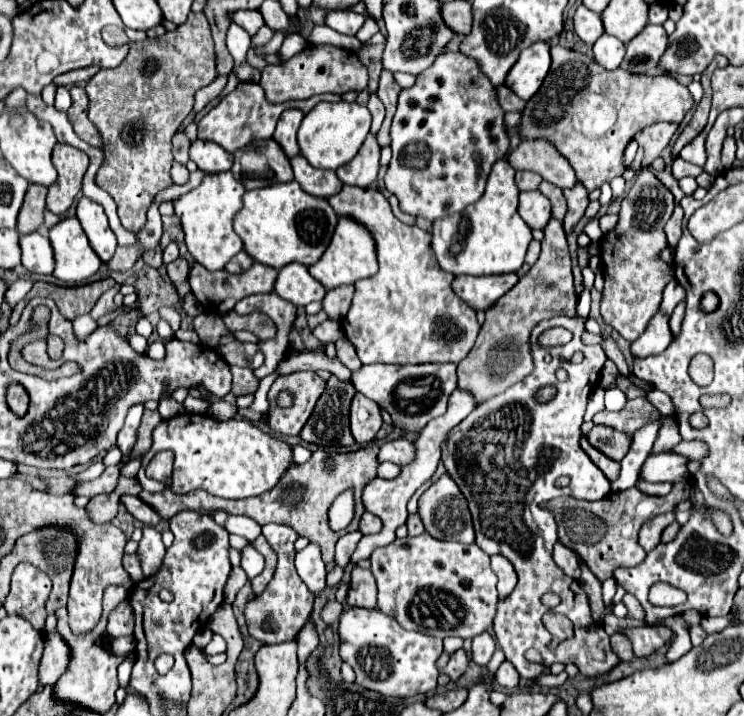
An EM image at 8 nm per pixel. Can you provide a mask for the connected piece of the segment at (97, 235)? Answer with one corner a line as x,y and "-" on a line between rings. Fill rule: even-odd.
80,198
78,206
76,206
76,218
80,220
80,224
90,240
90,246
98,254
98,258
102,262
110,262
110,258
114,256
114,250
116,250
116,238
106,222
106,214
104,214
102,206
98,206
96,202
90,202
88,198

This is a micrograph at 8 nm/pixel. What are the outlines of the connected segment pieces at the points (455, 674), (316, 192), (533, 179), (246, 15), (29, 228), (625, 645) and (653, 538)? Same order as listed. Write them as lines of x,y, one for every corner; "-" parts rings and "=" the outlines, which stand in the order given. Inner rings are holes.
458,650
458,652
450,654
450,660
448,660
448,664
442,668
442,672
454,682
454,680
458,680
458,678
464,674
466,668
468,668
468,656
466,656
464,650
=
294,156
290,160
294,170
294,180
300,184
300,188
312,196
318,198
330,198
342,190
342,182
338,180
336,172
332,170
318,170
308,164
304,156
=
516,172
516,186
518,186
518,190
536,190
540,182
542,182
540,174
=
236,10
228,14
228,18
232,24
238,24
240,28
244,28
250,34
250,38
254,38
254,34
264,26
264,18
256,10
=
30,184
26,190
22,210
18,214
18,232
20,234
36,232
44,222
44,208
46,208
46,186
=
614,634
614,636
610,638
610,644
612,644
612,650
616,652
616,656
618,656
622,662
630,662
630,660
632,660
630,642
626,642
626,638
622,638
620,634
=
666,512
666,514
660,514
658,518
652,518
650,522
646,522
642,528
640,528
640,534
638,534
638,542
640,546
650,552
652,548
656,548
660,544
660,534
662,530
674,522
674,514
672,512

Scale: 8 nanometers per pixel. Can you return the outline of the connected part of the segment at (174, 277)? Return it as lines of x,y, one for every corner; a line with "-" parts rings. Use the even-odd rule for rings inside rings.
178,258
172,264
168,264
166,270
168,270
168,278
176,286
178,294
180,296
188,294
190,292
190,288
188,288
188,262
184,258

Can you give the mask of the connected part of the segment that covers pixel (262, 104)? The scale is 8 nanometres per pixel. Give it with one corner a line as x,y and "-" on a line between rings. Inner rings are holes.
242,82
236,86
236,90
232,94
228,94
226,98
220,100
218,106
214,106
200,122
198,122
198,138
200,140
210,140
220,144
226,152
236,152
238,148
244,148
246,144
250,144
252,140
268,140
276,128
276,122
282,114
282,110
288,108
298,108
304,114
310,112
318,102
328,100
328,94
320,94
320,96
312,96
308,100
292,100
286,104
274,104
268,102
264,96
264,90
260,84
256,82

